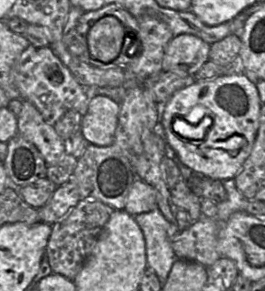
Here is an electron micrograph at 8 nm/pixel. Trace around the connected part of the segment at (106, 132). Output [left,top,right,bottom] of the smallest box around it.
[80,96,121,146]

